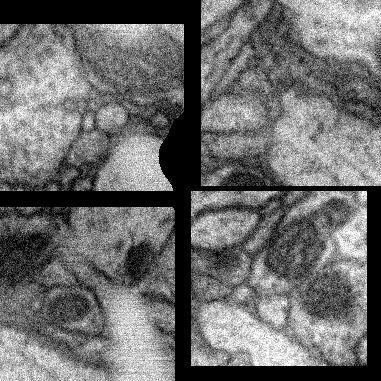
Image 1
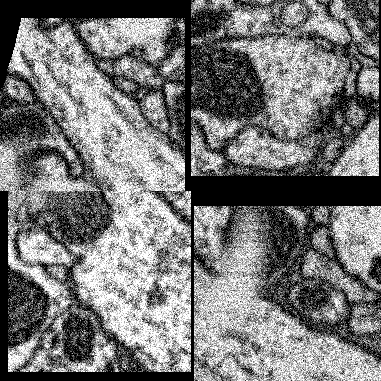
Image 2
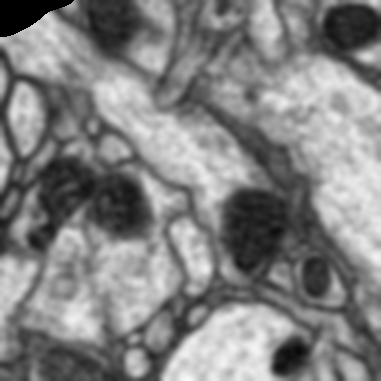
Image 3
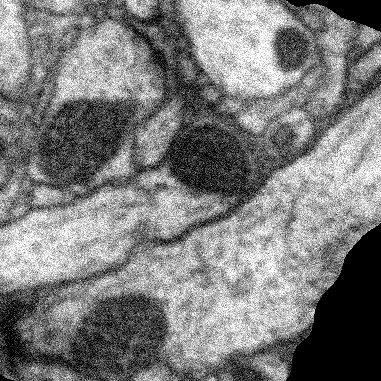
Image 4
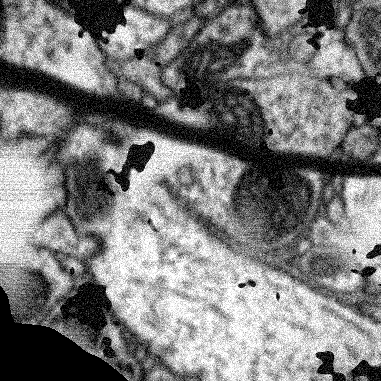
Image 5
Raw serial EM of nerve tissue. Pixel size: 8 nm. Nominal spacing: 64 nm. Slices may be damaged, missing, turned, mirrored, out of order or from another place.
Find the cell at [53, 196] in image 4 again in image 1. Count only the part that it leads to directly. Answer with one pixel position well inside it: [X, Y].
[274, 311]

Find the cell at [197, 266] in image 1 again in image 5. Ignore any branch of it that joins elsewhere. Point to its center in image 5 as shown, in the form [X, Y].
[148, 74]

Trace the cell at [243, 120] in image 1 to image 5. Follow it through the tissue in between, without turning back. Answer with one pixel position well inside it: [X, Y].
[57, 232]

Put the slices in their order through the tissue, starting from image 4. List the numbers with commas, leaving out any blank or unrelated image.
4, 2, 5, 3, 1

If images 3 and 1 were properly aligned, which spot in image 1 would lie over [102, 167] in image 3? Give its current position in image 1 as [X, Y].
[286, 290]

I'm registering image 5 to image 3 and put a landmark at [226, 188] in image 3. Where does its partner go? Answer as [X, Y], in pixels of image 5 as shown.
[232, 178]

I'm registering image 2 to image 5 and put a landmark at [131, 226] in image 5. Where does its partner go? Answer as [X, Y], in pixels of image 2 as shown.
[126, 238]

